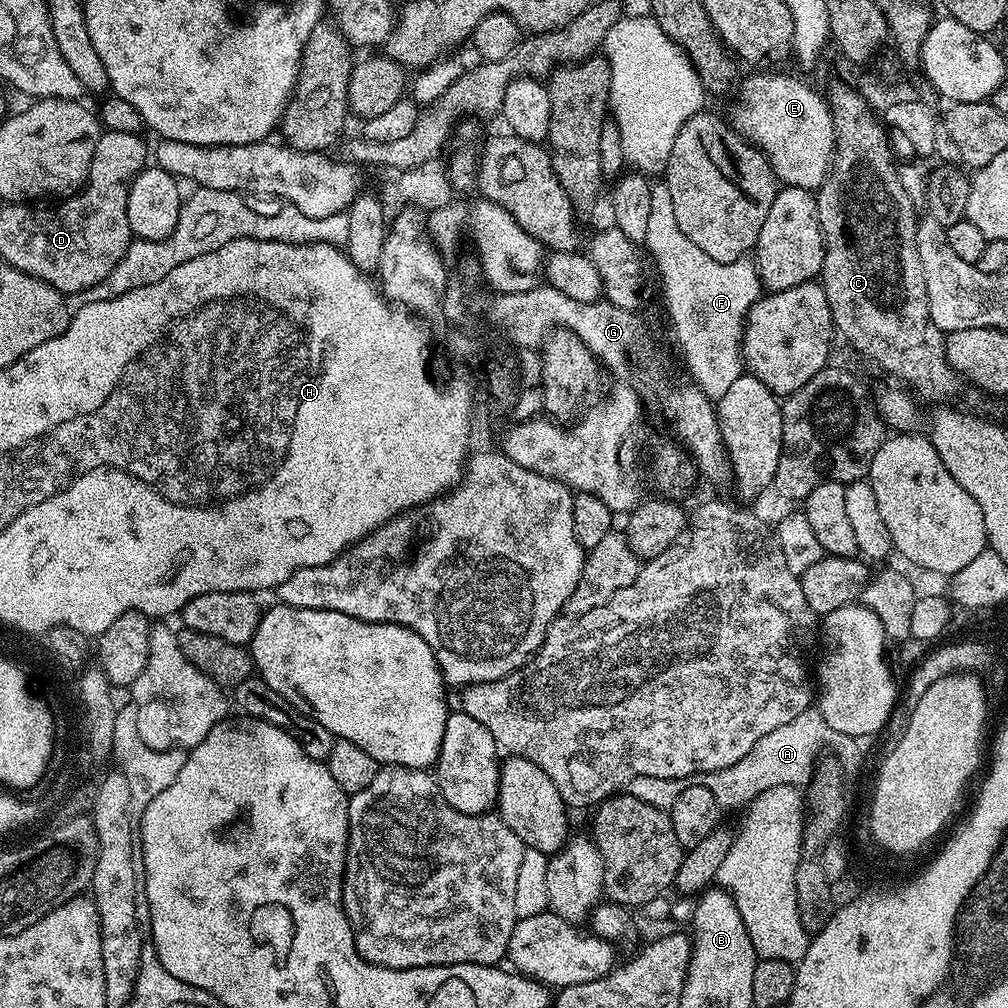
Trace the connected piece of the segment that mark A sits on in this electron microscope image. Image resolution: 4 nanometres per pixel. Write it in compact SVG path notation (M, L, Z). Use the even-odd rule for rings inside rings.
M819 707L807 708L786 726L770 730L770 734L762 737L750 750L750 754L746 754L746 758L738 758L734 766L703 773L702 783L706 786L706 790L710 790L710 794L714 794L714 802L718 802L721 810L728 808L744 810L752 800L772 786L811 784L812 773L816 771L817 763L821 759L820 751L832 739L834 739L833 730L830 726L826 726L826 718L822 718Z

